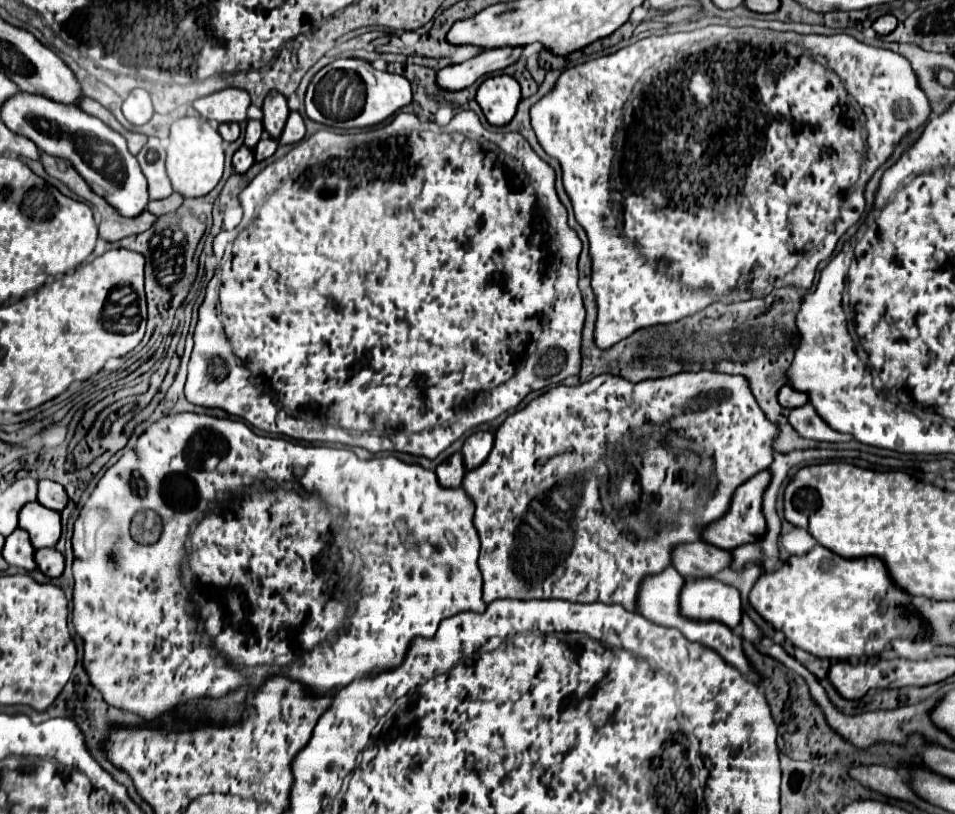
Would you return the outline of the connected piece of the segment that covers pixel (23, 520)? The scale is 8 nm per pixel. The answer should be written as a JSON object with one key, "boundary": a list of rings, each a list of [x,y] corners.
{"boundary":[[[28,503],[20,513],[20,527],[30,533],[30,541],[36,549],[54,547],[60,539],[60,513],[40,503]]]}

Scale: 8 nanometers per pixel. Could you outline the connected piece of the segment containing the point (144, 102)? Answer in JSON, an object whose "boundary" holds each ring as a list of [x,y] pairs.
{"boundary":[[[134,89],[122,105],[124,117],[132,123],[132,125],[144,125],[152,119],[154,109],[152,109],[152,101],[150,95],[144,89]]]}

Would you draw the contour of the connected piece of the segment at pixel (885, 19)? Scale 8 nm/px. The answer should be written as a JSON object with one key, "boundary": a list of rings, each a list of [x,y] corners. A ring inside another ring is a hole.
{"boundary":[[[882,15],[882,17],[878,17],[876,21],[874,21],[874,25],[872,25],[872,29],[878,33],[878,35],[888,35],[888,33],[892,33],[894,29],[896,29],[896,17],[894,15]]]}

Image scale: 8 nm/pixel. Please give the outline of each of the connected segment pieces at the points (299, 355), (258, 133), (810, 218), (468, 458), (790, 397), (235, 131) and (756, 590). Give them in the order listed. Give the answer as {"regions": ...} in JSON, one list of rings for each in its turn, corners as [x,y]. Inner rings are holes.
{"regions":[[[[440,103],[432,117],[422,115],[421,118],[416,113],[400,111],[388,125],[368,131],[322,125],[310,139],[294,145],[286,157],[268,165],[242,190],[244,225],[222,230],[214,237],[214,255],[218,263],[224,257],[226,247],[230,249],[198,309],[194,351],[186,379],[186,399],[190,403],[206,409],[222,409],[228,415],[246,419],[260,431],[288,435],[298,441],[342,443],[348,447],[364,447],[370,453],[398,451],[436,459],[458,441],[466,429],[470,431],[480,423],[488,423],[502,413],[516,409],[532,391],[558,385],[566,377],[578,375],[584,305],[578,289],[576,265],[582,243],[576,231],[570,229],[566,207],[556,195],[554,169],[532,151],[519,132],[490,131],[480,125],[478,116],[472,111],[457,113],[448,121],[450,108],[450,105]],[[496,273],[502,275],[498,283],[494,283]]],[[[248,121],[248,127],[246,127],[246,139],[244,139],[244,145],[248,149],[254,149],[256,143],[260,141],[262,137],[262,123],[260,121]]],[[[710,25],[710,39],[704,39],[702,31],[648,37],[630,47],[620,49],[618,53],[600,57],[592,63],[588,61],[582,65],[566,69],[560,75],[556,87],[530,109],[530,117],[532,117],[532,127],[536,131],[538,143],[548,155],[556,157],[562,165],[564,189],[572,199],[576,221],[584,227],[588,241],[592,245],[592,251],[590,251],[592,289],[598,301],[594,345],[598,349],[610,349],[612,345],[616,345],[618,341],[626,339],[630,333],[642,327],[652,327],[658,323],[670,323],[670,321],[678,321],[680,317],[688,317],[688,313],[696,313],[698,309],[704,309],[714,301],[728,303],[728,301],[746,301],[754,297],[764,297],[764,293],[770,293],[772,289],[782,285],[798,285],[798,287],[810,289],[818,263],[832,255],[840,235],[865,214],[864,190],[872,173],[878,169],[878,165],[882,165],[892,155],[894,145],[910,129],[920,127],[930,113],[928,99],[922,93],[922,89],[918,89],[914,71],[910,69],[910,63],[902,55],[880,47],[864,45],[844,33],[828,35],[828,37],[810,35],[806,37],[806,45],[804,45],[804,35],[796,37],[796,33],[778,33],[778,31],[766,31],[756,27],[734,29],[726,25]],[[682,125],[684,127],[690,125],[688,145],[690,141],[694,141],[694,145],[690,145],[690,153],[686,157],[670,157],[670,153],[662,153],[662,149],[658,149],[654,141],[662,141],[668,129],[682,127]],[[860,129],[866,131],[866,137],[860,135]]],[[[478,431],[478,433],[470,435],[464,441],[462,457],[464,457],[466,471],[472,471],[472,469],[480,467],[486,461],[486,457],[490,455],[492,443],[494,443],[494,435],[492,433],[486,433],[486,431]]],[[[784,385],[780,391],[778,391],[778,403],[782,407],[788,407],[788,409],[794,409],[794,407],[802,407],[806,403],[806,395],[798,393],[798,391],[792,391],[790,385]]],[[[222,123],[218,127],[218,133],[222,135],[222,139],[226,143],[232,143],[232,141],[236,141],[240,137],[240,125],[238,123]]],[[[816,545],[814,549],[810,549],[808,553],[804,555],[792,555],[788,557],[786,563],[782,563],[776,571],[770,571],[770,573],[762,573],[754,587],[750,589],[748,593],[748,599],[750,599],[750,605],[760,613],[760,617],[764,621],[768,621],[776,631],[782,631],[784,637],[798,649],[804,649],[816,657],[826,657],[826,659],[848,659],[848,657],[874,657],[874,655],[880,655],[882,651],[888,651],[890,649],[890,641],[894,637],[908,637],[908,631],[904,631],[904,627],[894,627],[894,609],[904,609],[904,603],[908,603],[910,595],[898,587],[892,585],[890,577],[888,577],[888,571],[884,567],[882,561],[878,561],[876,557],[862,557],[862,559],[844,559],[840,555],[834,555],[832,551],[828,551],[826,547],[822,545]]]]}

